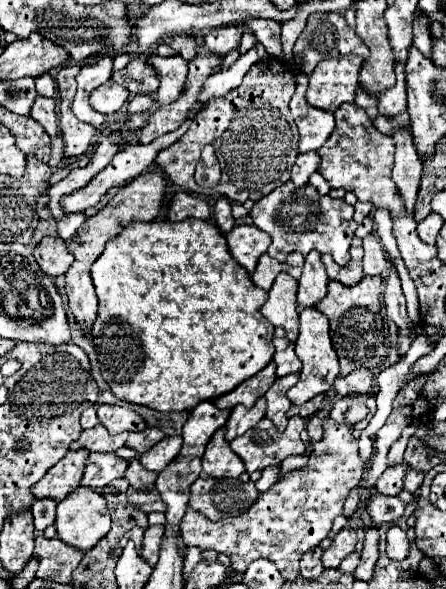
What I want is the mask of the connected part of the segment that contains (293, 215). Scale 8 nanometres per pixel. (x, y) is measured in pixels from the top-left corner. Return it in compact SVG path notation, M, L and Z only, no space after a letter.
M285 182L275 188L271 194L263 196L255 202L251 210L253 224L271 236L271 246L267 254L277 262L285 262L287 254L301 252L307 256L311 250L321 254L331 254L339 266L347 266L351 260L349 248L357 230L357 222L353 220L353 206L343 200L323 198L317 188L307 184L305 188L297 188L293 182Z

